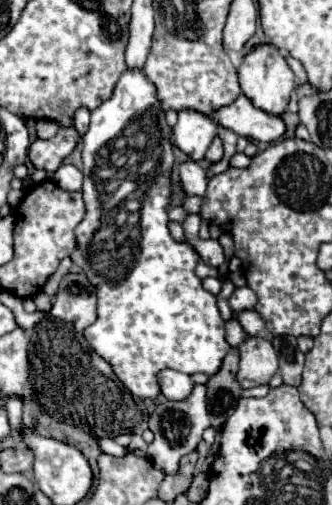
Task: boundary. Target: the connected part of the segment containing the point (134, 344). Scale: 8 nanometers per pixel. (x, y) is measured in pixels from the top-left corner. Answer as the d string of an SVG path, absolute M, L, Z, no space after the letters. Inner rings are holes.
M127 70L117 86L115 86L115 92L113 92L113 98L109 98L109 102L103 102L97 110L91 112L91 126L87 130L87 134L83 136L83 198L85 198L85 208L87 208L87 214L83 218L83 222L77 226L75 230L75 240L77 240L77 248L75 252L71 254L71 260L83 268L83 272L87 274L87 278L101 290L105 292L105 320L97 320L95 324L87 326L83 330L85 334L85 340L89 342L89 346L103 358L111 364L113 372L121 378L121 382L129 388L131 394L139 396L139 398L155 398L159 394L159 382L155 378L157 370L163 370L163 368L173 368L173 370L179 370L183 374L193 374L193 372L205 372L207 376L213 376L217 372L217 366L221 364L221 360L225 358L225 354L231 350L231 346L227 344L225 340L225 326L223 326L223 318L219 314L219 308L217 308L217 298L207 292L203 286L201 286L201 280L195 276L195 266L199 262L199 254L189 246L189 244L179 244L175 242L173 238L169 238L169 230L167 230L167 204L169 204L169 198L171 198L171 166L173 166L173 152L171 152L171 142L169 142L169 126L165 122L165 112L161 112L161 106L155 98L155 90L153 90L153 84L145 78L145 74L141 70ZM91 248L95 250L105 250L105 274L99 274L93 266L93 256L91 256Z

